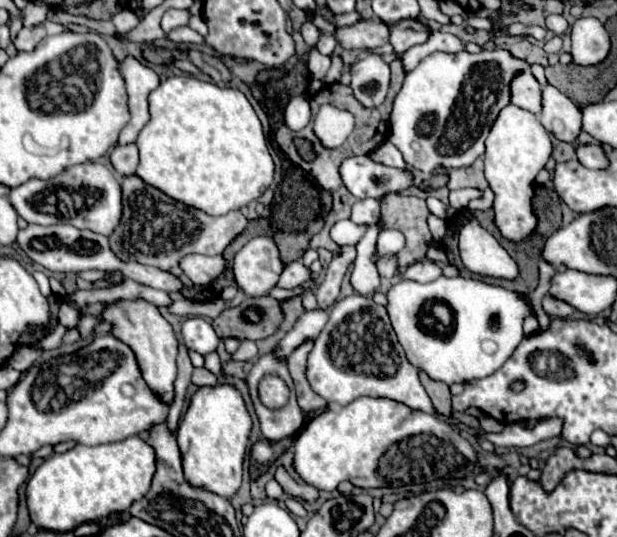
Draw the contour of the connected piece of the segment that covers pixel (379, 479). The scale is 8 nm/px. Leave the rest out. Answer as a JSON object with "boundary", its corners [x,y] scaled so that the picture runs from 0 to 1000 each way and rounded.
{"boundary":[[[579,741],[562,756],[533,760],[511,775],[475,823],[475,872],[485,890],[517,912],[536,916],[549,898],[566,894],[579,909],[689,901],[712,890],[757,890],[773,872],[773,845],[760,838],[760,823],[744,808],[731,808],[731,793],[712,786],[689,767],[669,767],[653,752],[624,741]]]}

